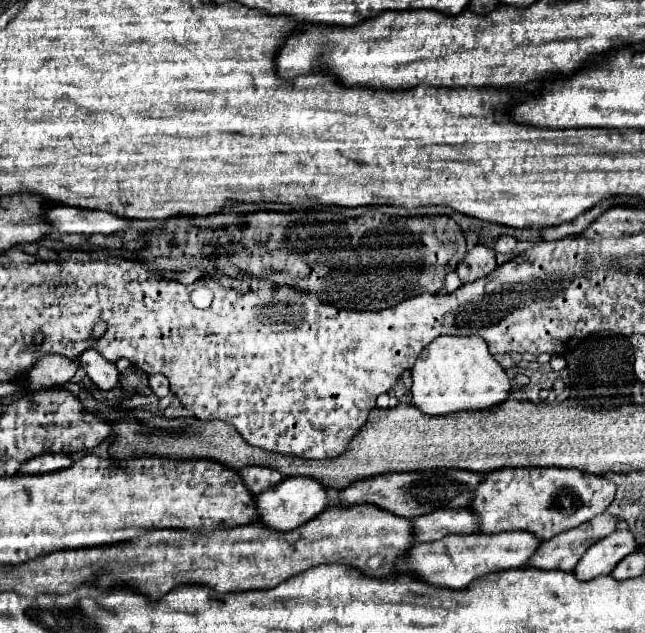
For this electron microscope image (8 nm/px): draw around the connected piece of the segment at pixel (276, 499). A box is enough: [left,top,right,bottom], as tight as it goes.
[255,477,327,531]

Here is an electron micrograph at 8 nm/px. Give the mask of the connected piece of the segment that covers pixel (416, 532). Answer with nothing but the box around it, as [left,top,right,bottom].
[413,509,477,543]

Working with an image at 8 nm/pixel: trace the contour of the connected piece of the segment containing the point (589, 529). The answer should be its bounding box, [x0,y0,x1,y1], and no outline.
[529,513,617,571]

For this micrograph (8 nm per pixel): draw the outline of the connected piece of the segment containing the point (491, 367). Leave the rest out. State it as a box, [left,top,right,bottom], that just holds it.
[411,337,513,415]

